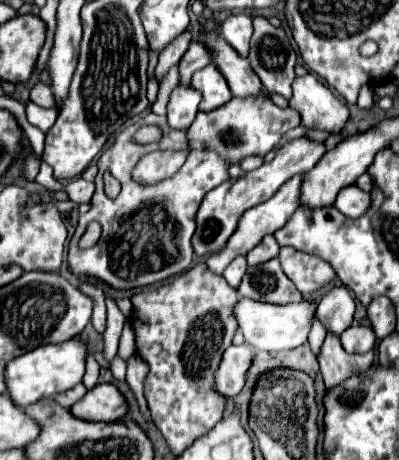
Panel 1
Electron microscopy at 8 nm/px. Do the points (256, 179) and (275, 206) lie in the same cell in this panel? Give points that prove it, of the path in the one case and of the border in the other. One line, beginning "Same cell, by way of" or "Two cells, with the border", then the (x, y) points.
Two cells, with the border (212, 254), (220, 252), (225, 247), (227, 240), (235, 232), (239, 220), (247, 210), (269, 200), (287, 180), (302, 175)

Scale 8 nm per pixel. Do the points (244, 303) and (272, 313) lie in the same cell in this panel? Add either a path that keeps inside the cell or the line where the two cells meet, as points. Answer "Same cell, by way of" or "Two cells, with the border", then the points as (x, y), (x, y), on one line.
Same cell, by way of (256, 315)

